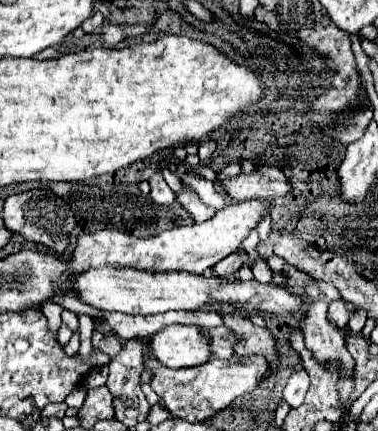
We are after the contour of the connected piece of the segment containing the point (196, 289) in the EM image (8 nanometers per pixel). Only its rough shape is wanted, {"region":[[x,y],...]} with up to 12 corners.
{"region":[[90,267],[74,295],[102,311],[156,315],[234,305],[294,313],[284,285]]}

